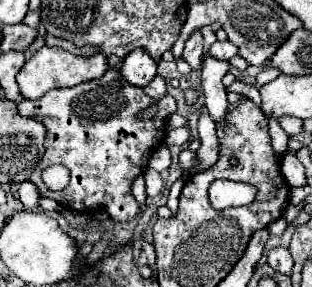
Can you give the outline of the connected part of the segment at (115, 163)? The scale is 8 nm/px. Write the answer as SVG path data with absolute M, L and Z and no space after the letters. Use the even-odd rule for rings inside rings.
M109 68L101 78L95 78L91 82L83 82L73 88L55 88L55 90L43 94L39 100L21 100L17 104L19 114L25 118L39 120L47 128L43 160L37 164L35 172L31 174L31 182L39 188L39 194L45 198L53 198L55 202L59 202L61 206L65 206L69 210L77 210L77 212L103 210L115 222L117 220L133 220L139 212L139 204L131 196L131 184L139 174L145 172L153 150L163 140L167 116L175 112L175 100L169 94L165 94L157 102L157 112L153 118L149 118L149 120L139 118L141 112L145 112L151 104L155 104L155 102L141 88L123 82L121 74L115 68ZM51 164L63 164L69 170L71 180L69 180L67 188L63 188L59 192L51 192L41 180L41 172Z

